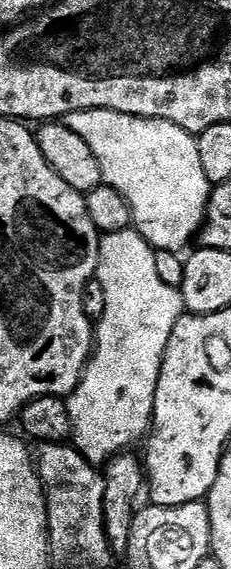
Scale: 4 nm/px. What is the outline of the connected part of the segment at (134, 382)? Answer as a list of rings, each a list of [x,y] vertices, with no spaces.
[[[128,228],[120,230],[118,233],[103,234],[100,239],[99,247],[99,265],[96,266],[96,279],[102,285],[102,291],[105,294],[105,312],[102,317],[97,320],[94,329],[94,345],[92,358],[89,359],[84,369],[79,385],[72,391],[67,398],[68,408],[70,409],[70,417],[72,423],[72,438],[76,450],[82,453],[82,457],[86,457],[86,461],[97,465],[107,464],[114,453],[124,453],[129,450],[131,443],[136,443],[145,438],[149,434],[151,428],[151,417],[153,413],[154,397],[157,395],[158,377],[161,375],[161,361],[164,360],[166,345],[169,344],[170,333],[173,332],[174,325],[177,324],[181,316],[185,314],[184,299],[177,287],[166,285],[158,275],[158,269],[155,268],[156,251],[152,248],[144,238],[141,237],[139,231]]]

